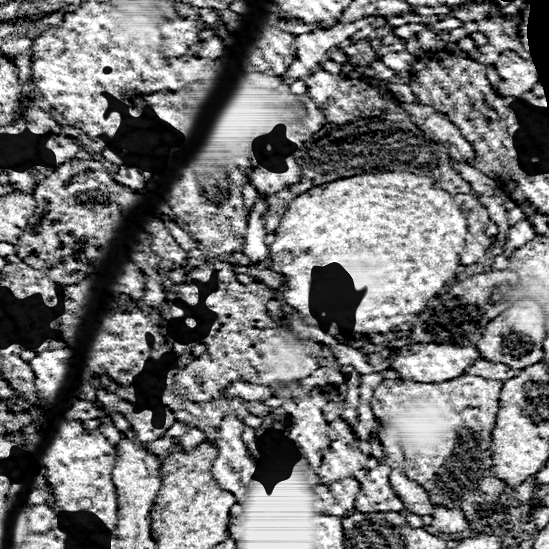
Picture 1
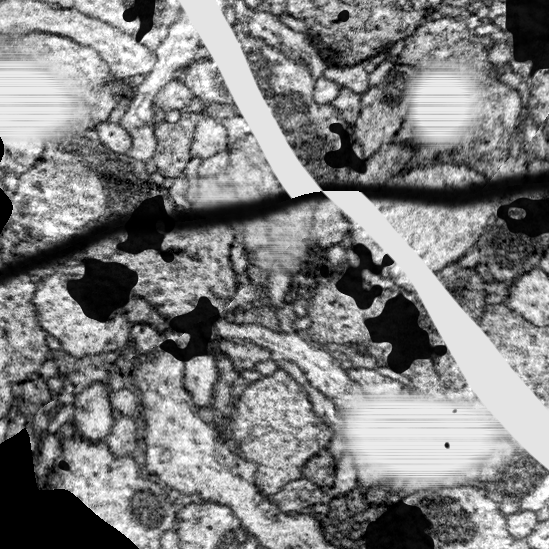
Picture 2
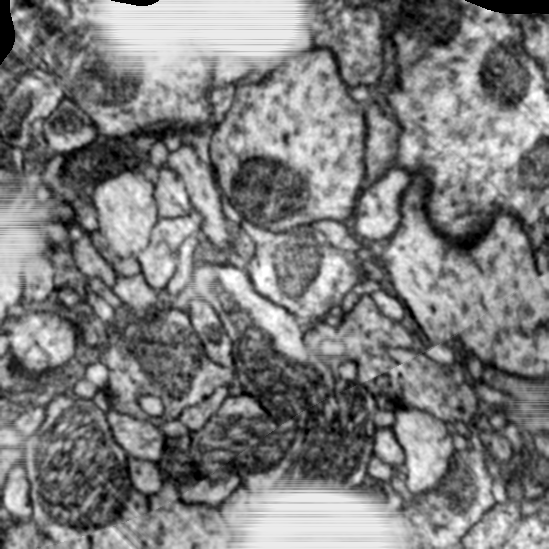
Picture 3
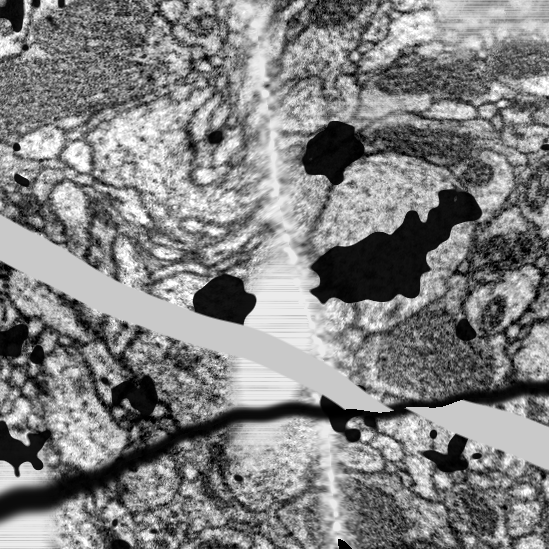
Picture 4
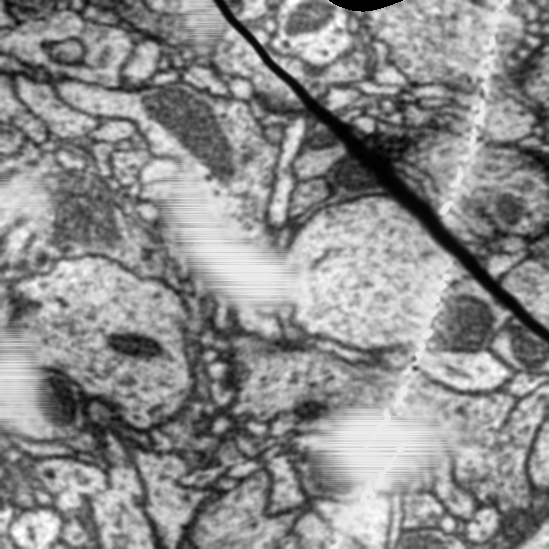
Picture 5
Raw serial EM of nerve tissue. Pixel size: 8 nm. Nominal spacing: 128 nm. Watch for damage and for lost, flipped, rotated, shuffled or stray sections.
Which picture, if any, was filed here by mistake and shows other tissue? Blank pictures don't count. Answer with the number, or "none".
3

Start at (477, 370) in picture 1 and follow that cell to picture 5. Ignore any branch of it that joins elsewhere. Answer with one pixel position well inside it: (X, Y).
(520, 386)

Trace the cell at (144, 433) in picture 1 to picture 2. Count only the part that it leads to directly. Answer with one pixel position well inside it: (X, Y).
(242, 356)

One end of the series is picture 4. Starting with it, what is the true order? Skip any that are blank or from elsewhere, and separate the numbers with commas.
4, 2, 5, 1

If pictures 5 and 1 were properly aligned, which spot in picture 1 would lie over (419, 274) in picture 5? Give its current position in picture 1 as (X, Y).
(416, 252)

